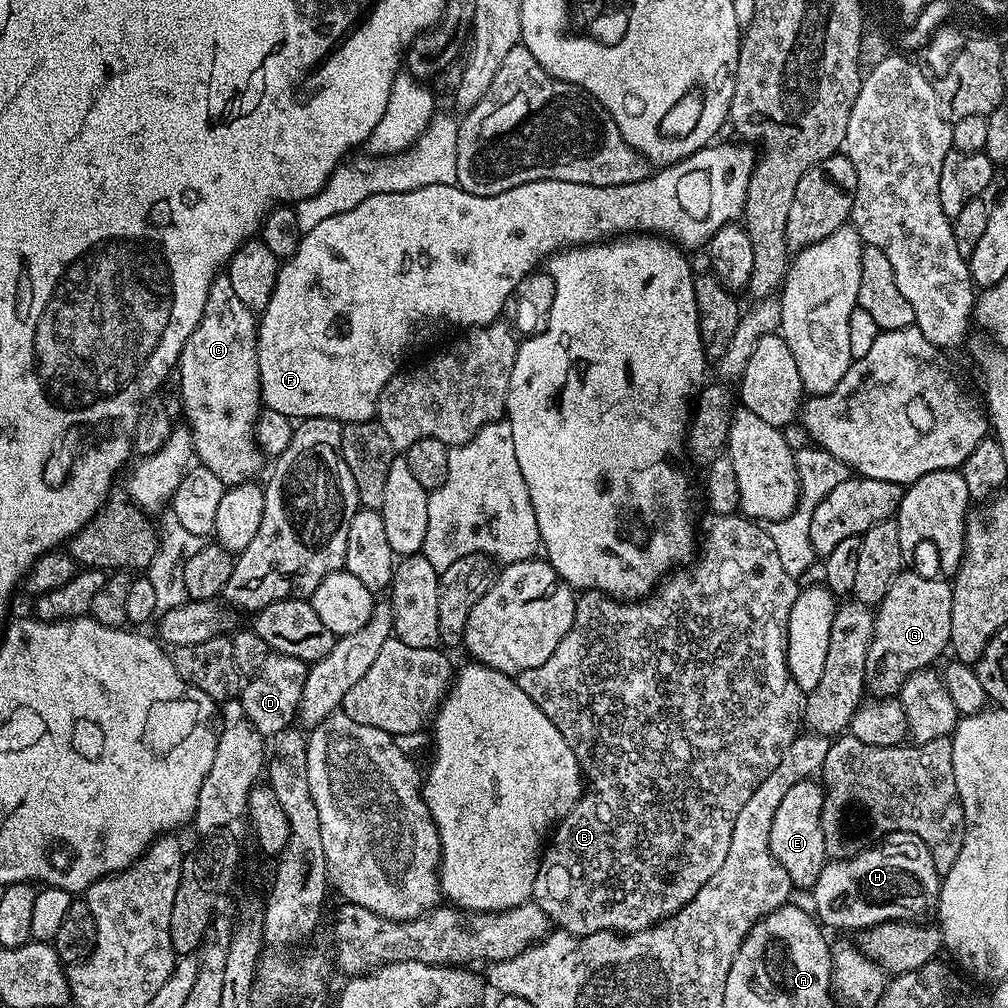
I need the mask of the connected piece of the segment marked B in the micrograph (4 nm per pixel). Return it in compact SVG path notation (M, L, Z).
M708 514L705 517L704 524L702 520L702 539L698 544L698 555L693 559L692 563L685 564L669 572L656 585L654 595L651 598L644 598L639 602L629 602L617 600L615 596L608 596L604 592L581 591L576 597L574 622L570 626L566 638L562 638L562 642L558 642L558 647L555 648L554 654L550 654L550 658L546 658L546 662L542 662L542 666L534 666L534 670L522 670L515 677L516 684L522 686L522 690L536 703L538 710L542 710L542 714L546 714L546 718L550 718L550 722L554 722L554 726L558 726L562 738L566 738L570 750L574 750L576 760L581 766L588 766L588 764L629 764L629 768L614 769L612 776L605 778L604 788L602 785L596 784L593 786L592 792L591 788L585 791L582 796L582 807L573 808L571 814L565 816L556 825L546 847L543 849L540 858L540 869L536 871L536 881L532 891L534 903L547 914L549 921L559 931L568 932L571 936L585 936L595 932L618 932L621 934L640 932L644 928L651 928L653 924L659 924L660 921L678 911L679 908L684 908L690 898L694 898L694 894L706 882L710 882L710 878L714 878L714 874L718 874L718 870L722 867L722 862L726 862L726 850L730 850L730 834L734 834L734 818L738 818L738 810L742 810L742 806L746 806L747 800L750 799L750 794L754 794L754 790L759 784L766 782L766 774L773 772L774 766L778 766L778 762L782 762L782 754L786 750L786 746L790 746L790 742L794 742L794 738L802 728L802 705L806 696L805 693L801 692L799 686L795 684L794 678L791 677L791 672L787 666L787 650L785 648L787 642L787 618L798 593L797 577L786 574L785 568L782 567L782 561L778 558L778 549L775 548L774 542L770 539L768 529L763 523L750 520L743 514L734 516L713 516Z

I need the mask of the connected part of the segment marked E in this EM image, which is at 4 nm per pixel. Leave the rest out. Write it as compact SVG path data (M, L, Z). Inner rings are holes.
M809 778L790 786L790 791L782 797L782 803L774 812L774 822L770 822L770 850L786 874L790 874L793 889L812 889L828 860L820 829L823 805L823 787L815 779Z

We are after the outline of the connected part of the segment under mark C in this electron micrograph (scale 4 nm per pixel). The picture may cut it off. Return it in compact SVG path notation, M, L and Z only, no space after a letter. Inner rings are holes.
M218 274L214 278L214 282L210 286L210 294L206 294L206 306L202 318L198 322L198 326L194 330L194 334L190 334L190 338L186 342L186 346L180 355L178 365L178 376L180 372L180 381L178 387L180 390L180 403L182 405L183 415L188 415L186 421L187 427L190 429L190 439L194 449L194 456L197 456L199 463L205 468L209 468L214 474L218 474L218 478L225 486L233 484L247 484L257 479L256 475L264 468L266 457L260 445L256 442L256 420L260 417L262 411L262 401L260 398L260 371L258 370L258 350L256 349L256 330L258 327L257 313L249 310L243 302L238 299L238 294L234 294L234 285L230 283L227 274Z

